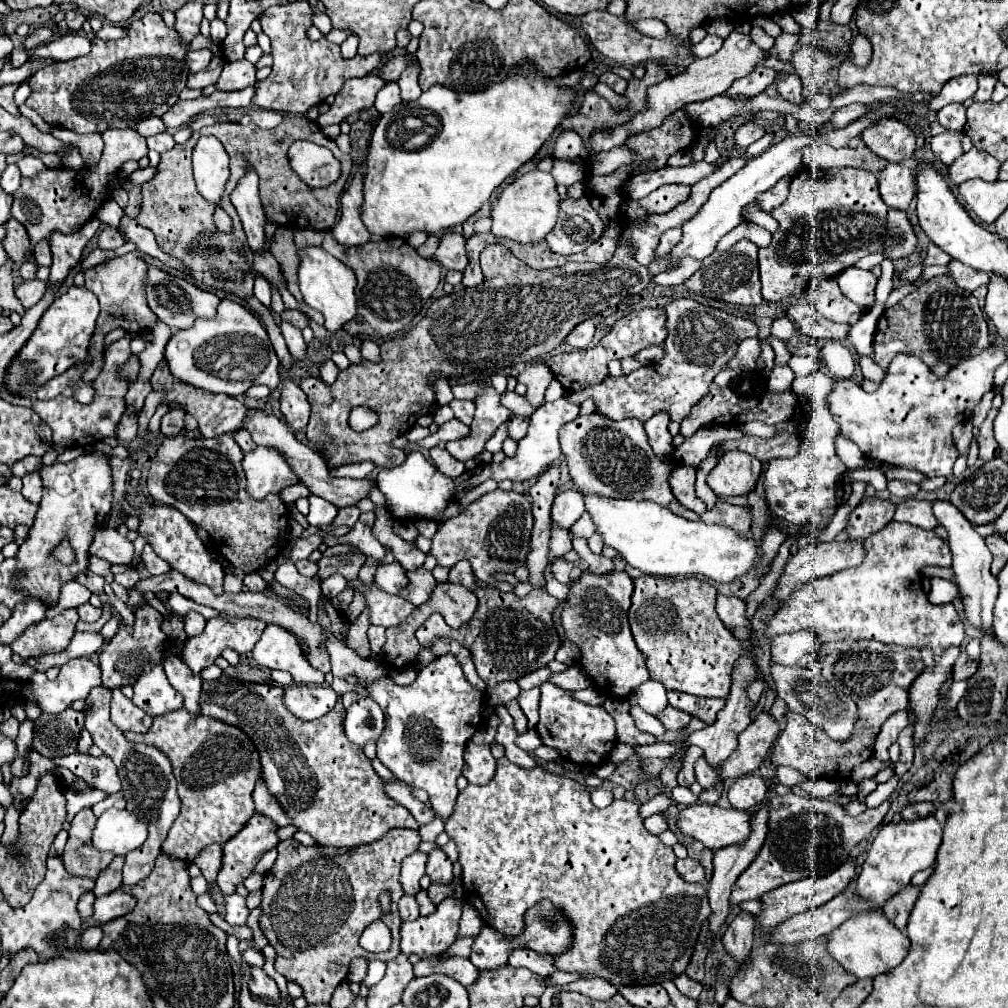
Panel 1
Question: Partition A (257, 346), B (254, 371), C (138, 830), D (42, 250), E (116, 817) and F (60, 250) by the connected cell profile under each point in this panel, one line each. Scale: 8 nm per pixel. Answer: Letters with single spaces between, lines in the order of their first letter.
A B
C E
D
F

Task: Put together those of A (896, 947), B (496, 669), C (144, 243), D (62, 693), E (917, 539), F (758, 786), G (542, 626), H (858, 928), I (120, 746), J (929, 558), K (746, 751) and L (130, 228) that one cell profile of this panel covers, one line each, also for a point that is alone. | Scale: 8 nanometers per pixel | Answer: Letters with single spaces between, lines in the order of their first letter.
A H
B G
C L
D
E J
F
I
K

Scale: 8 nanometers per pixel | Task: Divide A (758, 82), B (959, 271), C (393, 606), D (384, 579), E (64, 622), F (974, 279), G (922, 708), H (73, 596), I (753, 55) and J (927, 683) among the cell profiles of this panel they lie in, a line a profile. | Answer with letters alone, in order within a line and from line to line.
A
B F
C
D
E
G J
H
I

